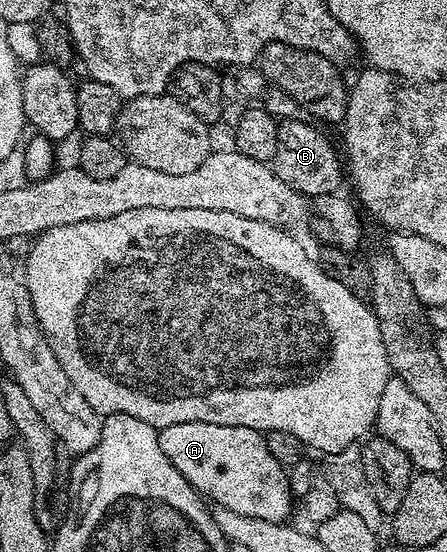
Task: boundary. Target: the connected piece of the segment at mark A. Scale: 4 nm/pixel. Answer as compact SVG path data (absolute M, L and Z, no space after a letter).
M180 422L161 429L158 441L160 442L160 450L164 450L164 454L168 454L168 462L172 462L172 466L176 466L176 470L180 470L180 474L184 474L184 478L188 478L190 485L196 491L201 492L207 501L213 502L215 500L213 503L217 507L236 510L236 514L244 514L248 518L264 518L264 522L276 522L277 524L283 523L289 517L286 516L290 512L290 480L286 477L287 469L280 462L276 462L276 458L272 458L263 433L244 426L216 426L212 422Z

